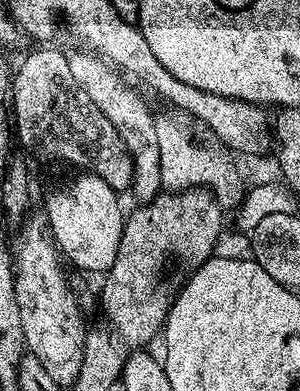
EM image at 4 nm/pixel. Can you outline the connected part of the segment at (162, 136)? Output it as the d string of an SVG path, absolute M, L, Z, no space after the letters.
M159 117L155 119L156 126L156 142L159 143L160 155L160 180L163 189L168 192L182 192L184 189L205 188L213 193L223 211L230 212L240 205L246 193L246 185L244 186L242 178L233 162L233 155L225 148L218 144L217 141L210 141L204 144L196 142L187 128L182 126L176 120Z

